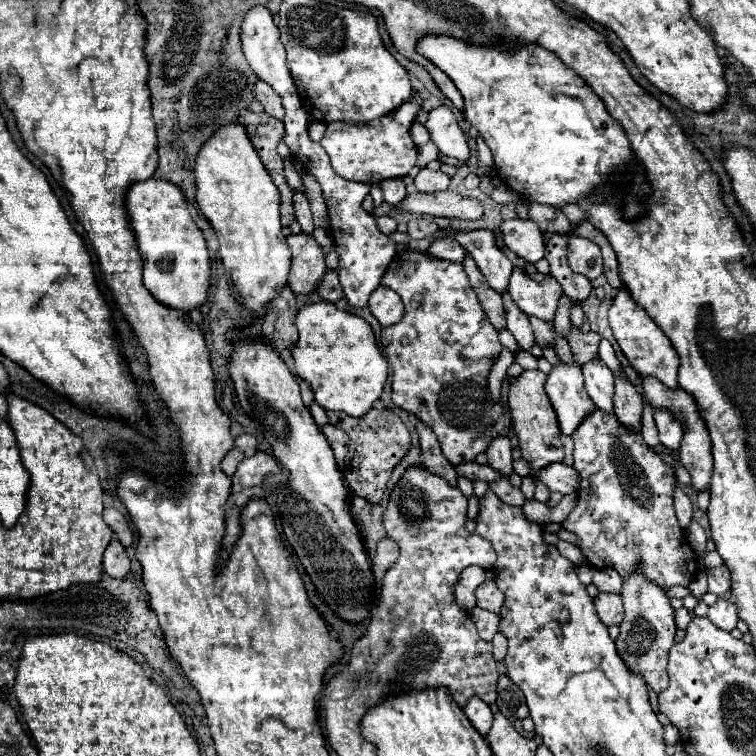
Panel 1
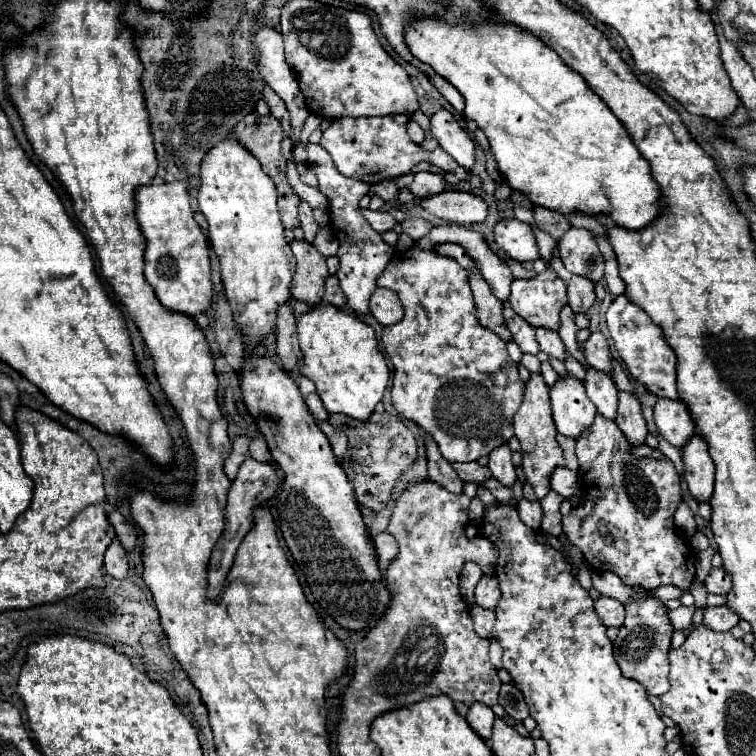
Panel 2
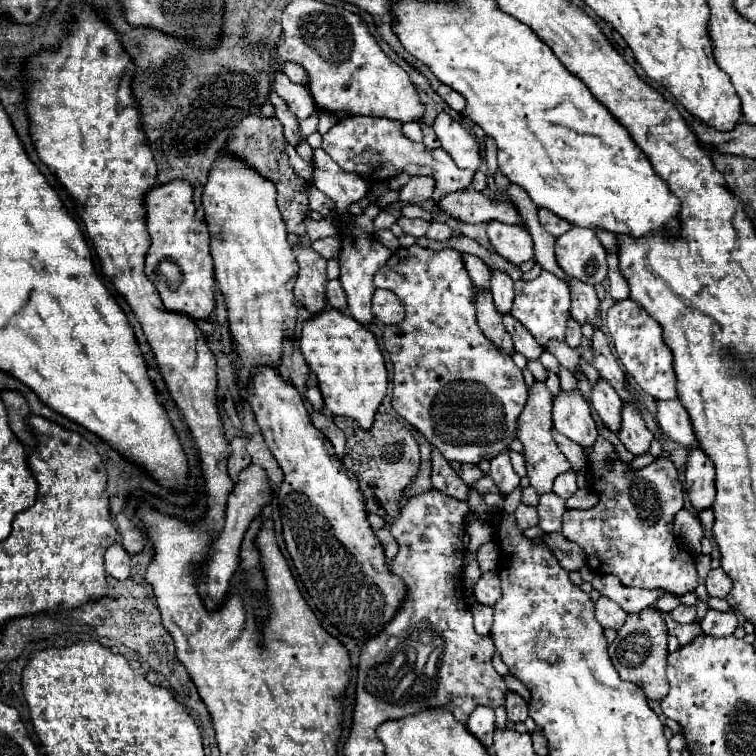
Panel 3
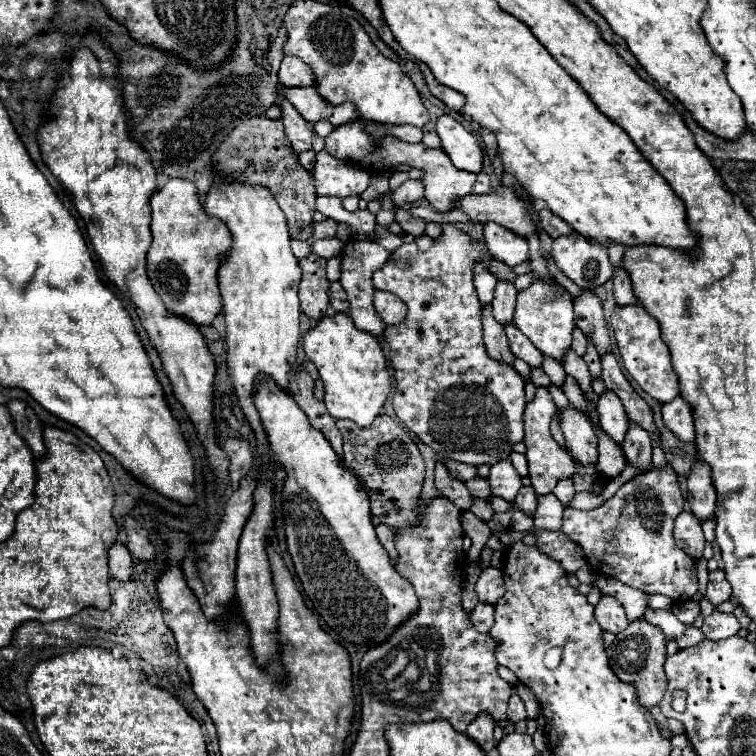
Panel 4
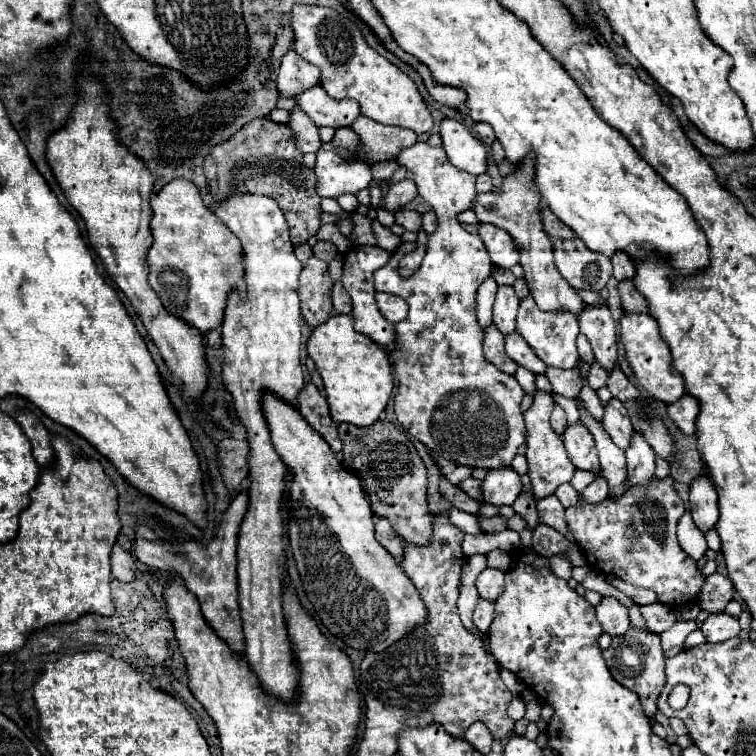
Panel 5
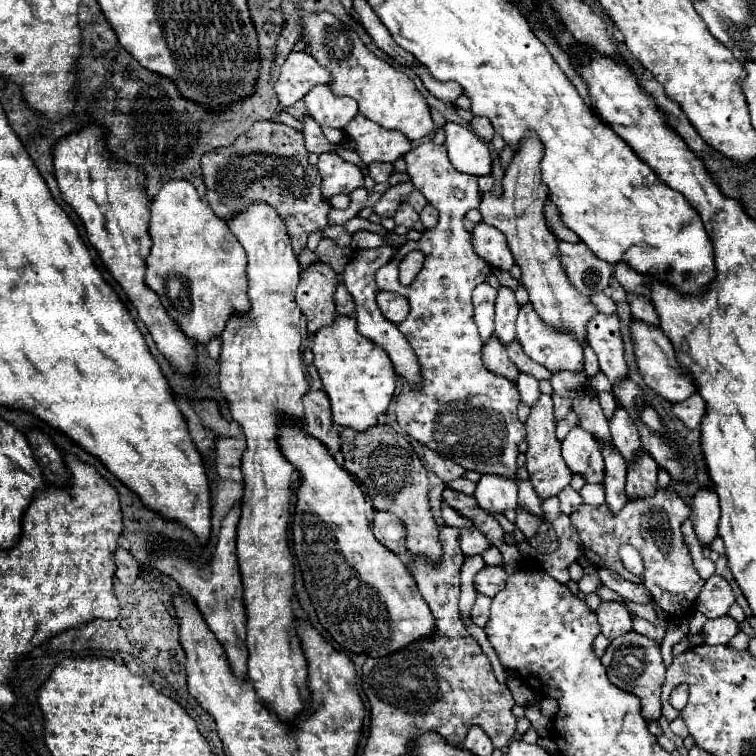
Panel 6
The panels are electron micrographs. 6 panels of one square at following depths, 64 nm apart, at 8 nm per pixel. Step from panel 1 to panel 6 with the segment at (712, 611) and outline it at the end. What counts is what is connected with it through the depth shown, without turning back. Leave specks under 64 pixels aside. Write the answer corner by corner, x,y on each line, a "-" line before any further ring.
722,616
722,618
714,618
714,620
708,620
704,624
704,644
710,644
710,646
718,646
718,644
728,644
738,632
738,626
736,622
730,618
730,616

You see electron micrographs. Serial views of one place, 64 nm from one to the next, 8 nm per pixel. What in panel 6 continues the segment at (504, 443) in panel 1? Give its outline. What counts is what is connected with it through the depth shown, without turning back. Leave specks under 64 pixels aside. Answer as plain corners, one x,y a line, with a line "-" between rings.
482,476
474,492
476,502
488,514
504,514
518,506
518,486
502,476

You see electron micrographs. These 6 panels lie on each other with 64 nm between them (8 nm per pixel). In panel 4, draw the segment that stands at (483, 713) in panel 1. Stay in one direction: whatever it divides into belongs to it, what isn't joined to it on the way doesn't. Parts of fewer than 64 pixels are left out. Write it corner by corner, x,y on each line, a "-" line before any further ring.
480,714
476,720
470,722
466,736
472,738
484,752
490,752
494,748
494,722
488,714

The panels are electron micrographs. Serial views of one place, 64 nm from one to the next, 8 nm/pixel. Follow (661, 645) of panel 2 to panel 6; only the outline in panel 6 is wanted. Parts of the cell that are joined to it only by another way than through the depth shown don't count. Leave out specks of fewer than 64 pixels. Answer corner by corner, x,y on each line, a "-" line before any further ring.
628,632
628,634
612,640
600,660
602,660
604,668
606,668
608,680
616,688
620,688
624,692
630,692
630,694
640,698
642,716
646,720
658,720
660,714
662,714
660,688
662,688
664,678
666,678
666,666
662,664
662,656
660,656
658,644
654,640
638,634
638,632

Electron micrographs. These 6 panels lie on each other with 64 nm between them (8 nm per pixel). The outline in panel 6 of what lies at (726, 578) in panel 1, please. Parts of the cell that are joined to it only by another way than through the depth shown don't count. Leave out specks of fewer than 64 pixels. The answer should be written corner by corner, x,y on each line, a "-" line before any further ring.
720,576
708,578
702,592
696,598
696,610
702,612
706,618
720,618
728,614
732,604
734,604
734,592
730,584

